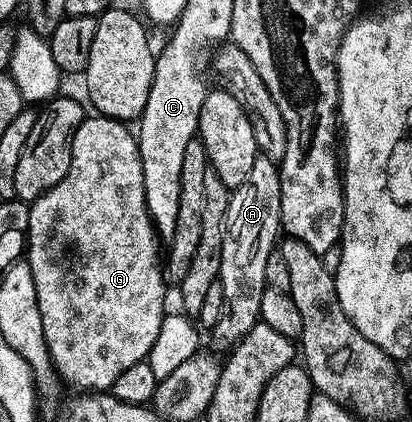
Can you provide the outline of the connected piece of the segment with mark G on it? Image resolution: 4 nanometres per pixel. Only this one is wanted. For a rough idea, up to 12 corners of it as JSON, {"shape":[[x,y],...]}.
{"shape":[[88,116],[30,206],[52,368],[108,392],[166,313],[136,134]]}

